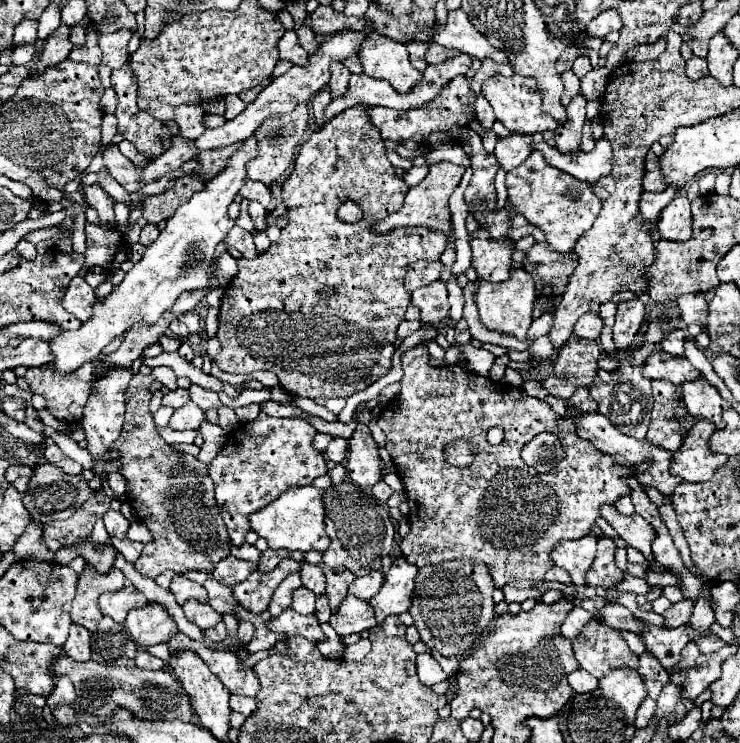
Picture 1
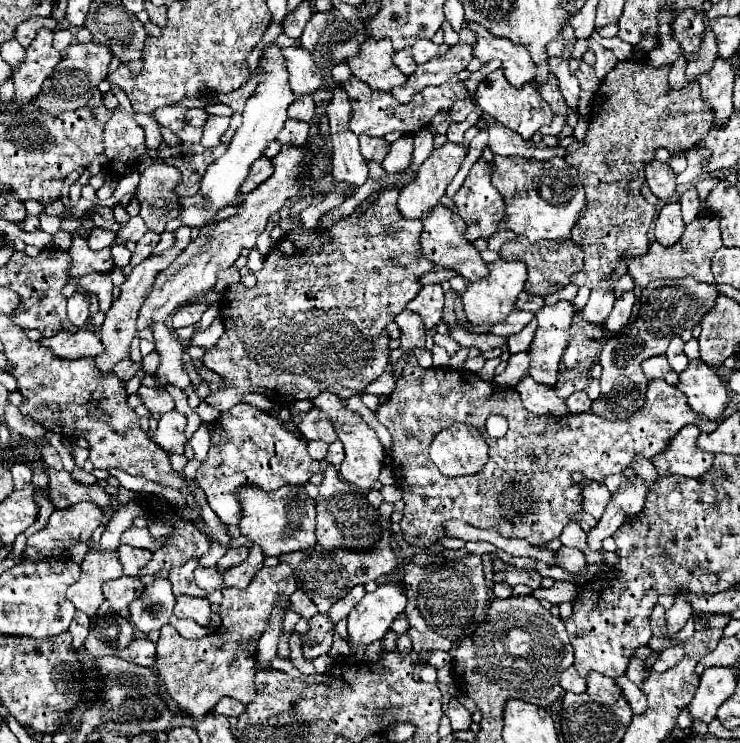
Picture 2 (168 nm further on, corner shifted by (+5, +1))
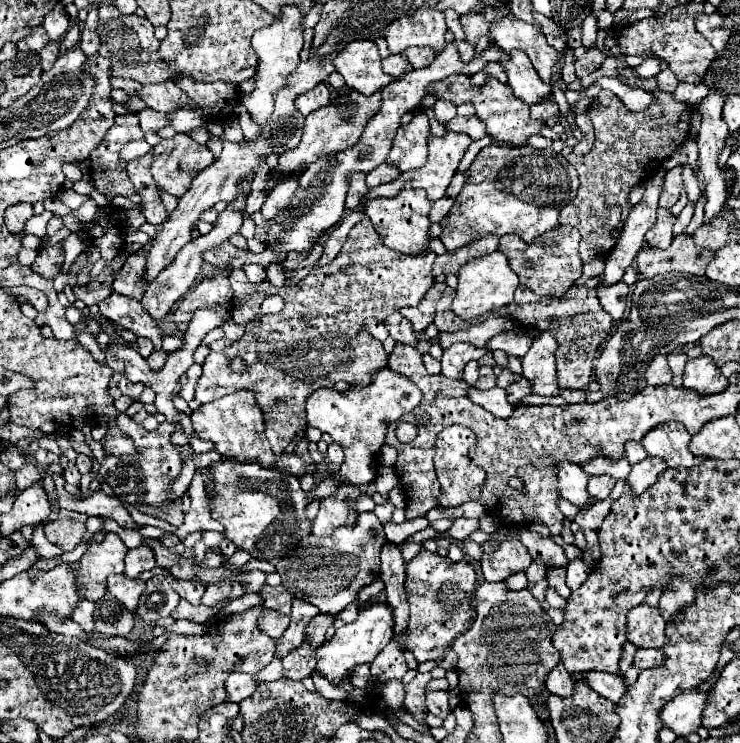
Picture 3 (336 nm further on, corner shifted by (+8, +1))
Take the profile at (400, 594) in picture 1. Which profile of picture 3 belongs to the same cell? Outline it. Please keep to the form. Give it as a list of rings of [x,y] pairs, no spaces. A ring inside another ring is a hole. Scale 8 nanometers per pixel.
[[[387,603],[369,605],[359,611],[359,617],[353,623],[337,629],[335,635],[317,649],[315,673],[325,677],[331,685],[339,685],[351,677],[355,667],[363,663],[373,663],[373,659],[383,651],[383,647],[391,641],[391,637],[393,637],[391,607],[387,607]]]

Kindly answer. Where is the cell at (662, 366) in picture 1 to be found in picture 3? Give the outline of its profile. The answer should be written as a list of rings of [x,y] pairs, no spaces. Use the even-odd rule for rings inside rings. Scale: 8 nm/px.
[[[655,355],[645,371],[647,385],[669,385],[671,383],[671,369],[667,365],[667,355]]]

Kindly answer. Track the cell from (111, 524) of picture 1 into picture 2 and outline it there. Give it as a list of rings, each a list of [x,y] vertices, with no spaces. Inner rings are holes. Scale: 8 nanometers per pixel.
[[[128,527],[124,533],[122,533],[122,543],[128,543],[128,545],[134,545],[134,547],[144,547],[144,549],[158,549],[162,545],[164,539],[152,539],[148,529],[138,529],[138,527]]]

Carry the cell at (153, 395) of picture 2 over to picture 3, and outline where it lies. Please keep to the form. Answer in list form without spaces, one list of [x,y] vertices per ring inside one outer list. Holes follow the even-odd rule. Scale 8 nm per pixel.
[[[121,377],[121,381],[117,383],[117,387],[121,389],[121,393],[134,399],[134,395],[139,395],[139,392],[142,392],[145,388],[145,385],[142,383],[129,383],[127,377]]]

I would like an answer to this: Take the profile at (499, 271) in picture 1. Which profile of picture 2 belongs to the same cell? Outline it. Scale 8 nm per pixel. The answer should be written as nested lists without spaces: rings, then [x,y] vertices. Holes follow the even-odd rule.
[[[436,205],[436,209],[432,209],[432,213],[422,223],[424,223],[422,241],[420,241],[422,243],[422,253],[430,261],[434,261],[436,265],[454,269],[468,283],[480,281],[480,279],[484,279],[490,273],[488,271],[488,263],[480,257],[480,251],[470,241],[466,241],[466,237],[464,237],[464,221],[458,215],[454,215],[448,207]]]

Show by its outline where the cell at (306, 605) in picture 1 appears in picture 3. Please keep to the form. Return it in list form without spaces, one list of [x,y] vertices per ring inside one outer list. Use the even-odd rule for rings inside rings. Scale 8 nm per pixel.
[[[273,659],[261,673],[255,675],[255,681],[257,683],[263,683],[263,681],[275,681],[275,679],[281,679],[281,659]]]

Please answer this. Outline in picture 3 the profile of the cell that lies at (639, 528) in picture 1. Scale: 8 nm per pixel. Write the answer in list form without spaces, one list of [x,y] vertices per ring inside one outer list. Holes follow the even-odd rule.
[[[561,461],[557,465],[557,489],[559,495],[571,501],[573,505],[585,505],[589,507],[589,493],[587,493],[587,481],[589,477],[583,473],[579,465],[571,465],[567,461]]]

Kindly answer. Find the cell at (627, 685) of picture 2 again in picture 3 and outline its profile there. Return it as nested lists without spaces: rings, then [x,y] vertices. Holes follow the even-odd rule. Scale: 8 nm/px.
[[[595,671],[595,673],[577,673],[571,677],[573,681],[585,681],[595,693],[603,695],[605,699],[613,703],[619,703],[619,699],[627,693],[627,687],[621,675],[609,675],[609,673]]]

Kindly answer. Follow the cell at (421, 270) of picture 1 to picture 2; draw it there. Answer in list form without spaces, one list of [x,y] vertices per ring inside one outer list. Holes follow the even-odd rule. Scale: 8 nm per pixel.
[[[432,267],[432,271],[424,273],[422,277],[418,277],[420,285],[430,285],[430,283],[444,283],[450,281],[454,277],[454,269],[442,269],[442,267]]]

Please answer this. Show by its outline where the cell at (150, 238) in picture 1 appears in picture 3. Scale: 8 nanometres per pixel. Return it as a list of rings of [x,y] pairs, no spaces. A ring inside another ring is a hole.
[[[137,251],[131,257],[127,257],[125,265],[115,275],[115,281],[113,281],[115,293],[141,301],[147,289],[147,285],[143,285],[143,261],[145,261],[145,251]]]

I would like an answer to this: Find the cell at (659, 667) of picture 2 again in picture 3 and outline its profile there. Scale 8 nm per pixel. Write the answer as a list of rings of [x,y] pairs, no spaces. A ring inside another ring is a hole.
[[[637,649],[633,657],[633,667],[637,669],[651,669],[659,663],[663,663],[663,649]]]

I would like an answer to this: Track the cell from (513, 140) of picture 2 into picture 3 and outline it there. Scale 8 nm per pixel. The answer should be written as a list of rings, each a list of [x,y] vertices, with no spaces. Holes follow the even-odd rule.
[[[471,115],[471,117],[453,117],[451,121],[443,123],[445,131],[459,131],[459,133],[465,133],[469,135],[473,141],[485,137],[485,127],[483,127],[483,121],[477,117],[477,115]]]

